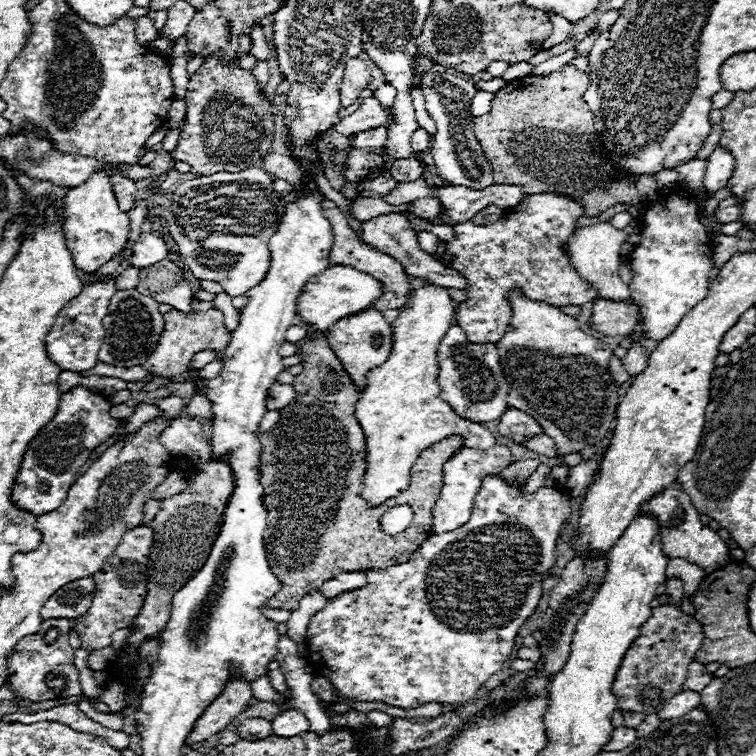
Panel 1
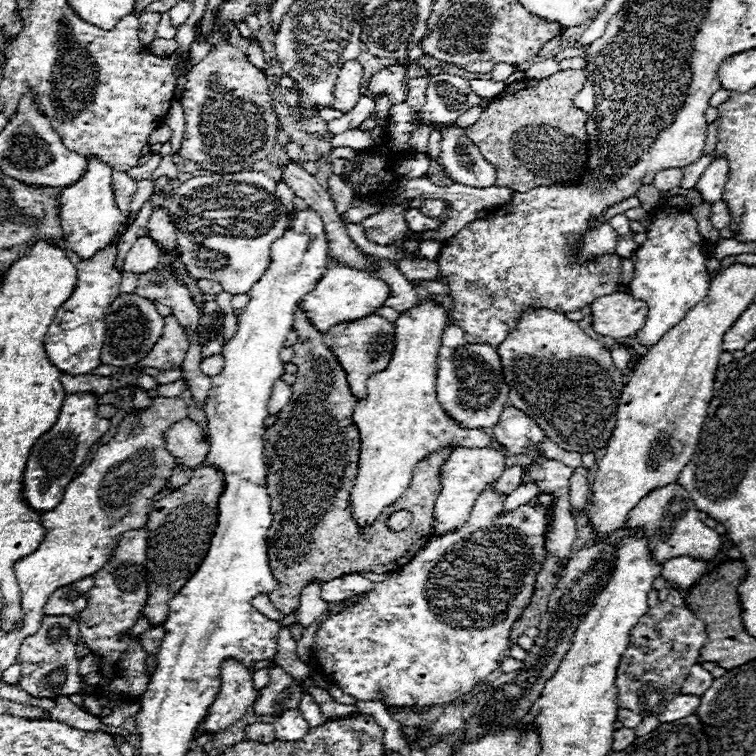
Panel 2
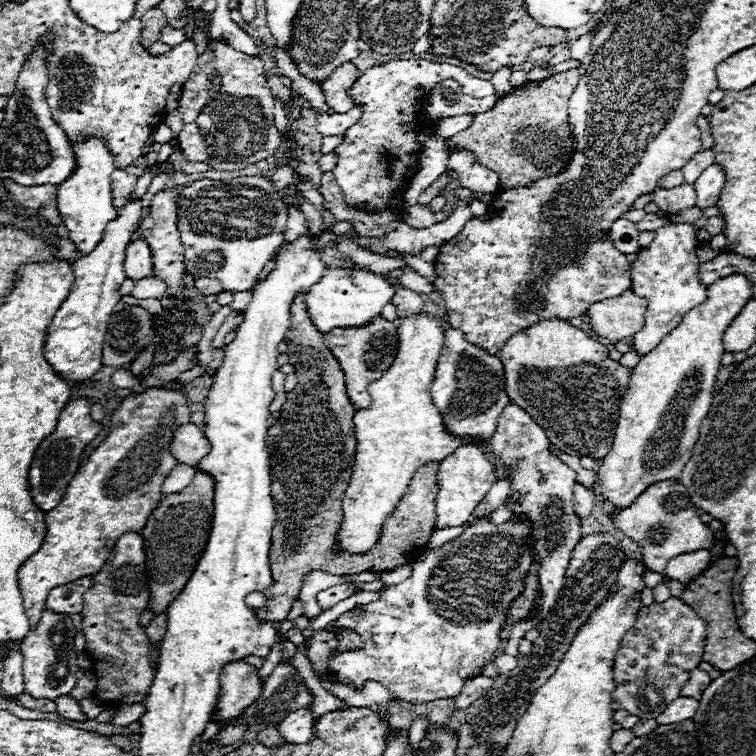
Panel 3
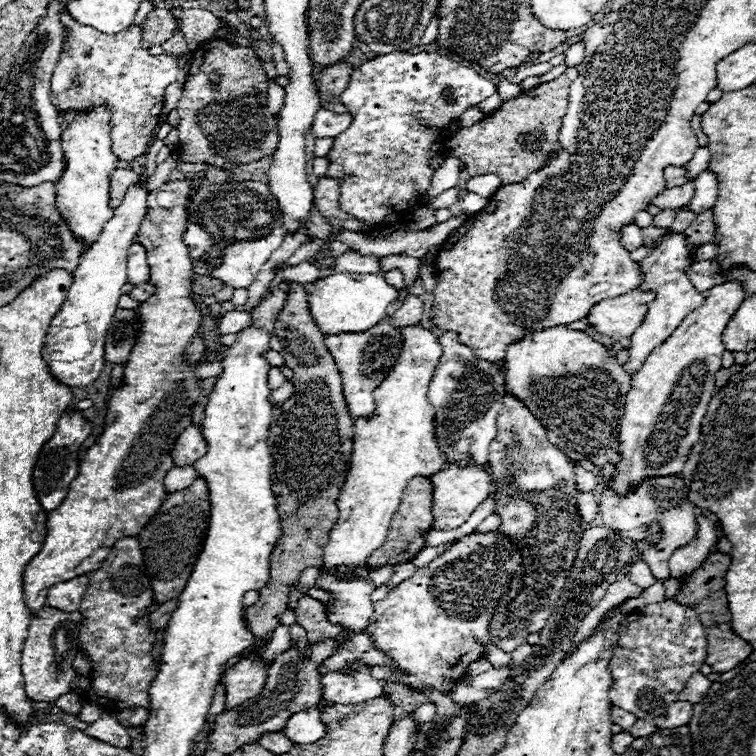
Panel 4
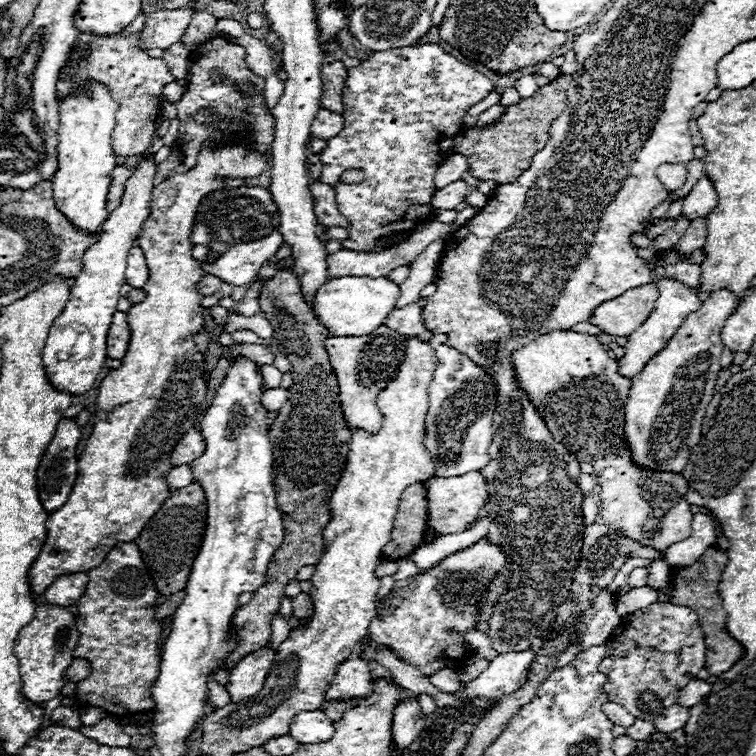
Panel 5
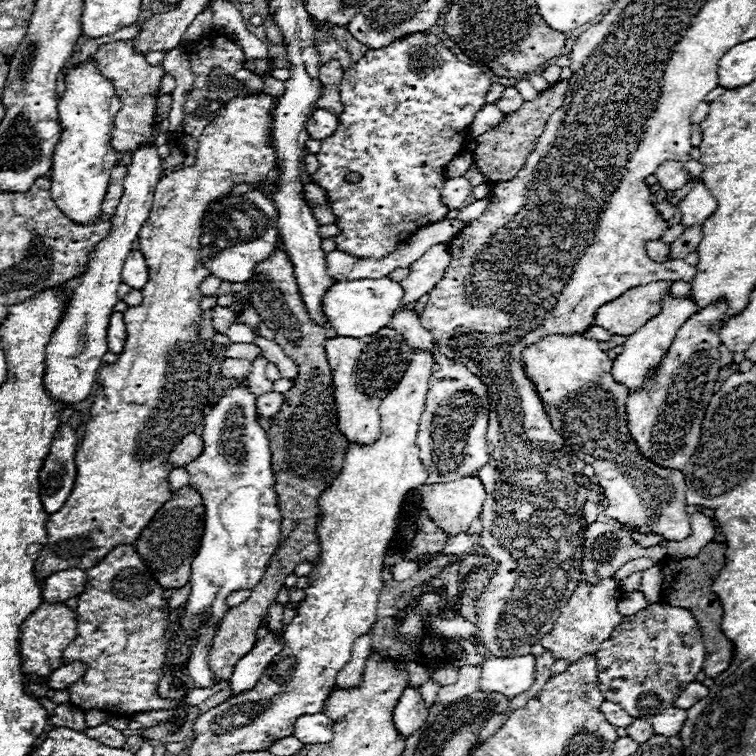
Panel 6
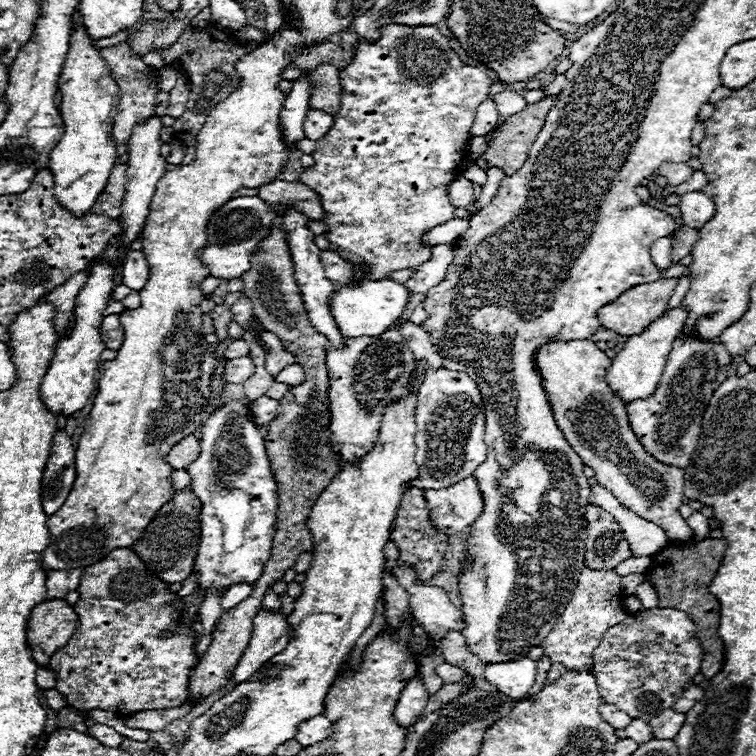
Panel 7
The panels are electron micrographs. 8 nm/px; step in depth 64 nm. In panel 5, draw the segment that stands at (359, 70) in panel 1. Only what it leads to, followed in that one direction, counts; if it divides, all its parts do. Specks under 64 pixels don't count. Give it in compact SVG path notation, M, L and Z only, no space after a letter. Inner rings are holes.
M330 62L322 66L322 98L320 98L320 106L342 114L344 106L342 106L342 88L348 76L348 68L342 62Z

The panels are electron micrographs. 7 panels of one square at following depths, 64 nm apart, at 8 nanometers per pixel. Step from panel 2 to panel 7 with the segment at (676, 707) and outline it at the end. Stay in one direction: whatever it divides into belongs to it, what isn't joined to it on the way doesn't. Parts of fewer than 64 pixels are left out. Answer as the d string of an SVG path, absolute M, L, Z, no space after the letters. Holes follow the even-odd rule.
M672 708L664 710L660 716L654 716L654 718L650 720L654 738L660 738L660 740L676 738L676 734L680 732L684 720L686 720L686 714L682 714L682 712L674 712Z

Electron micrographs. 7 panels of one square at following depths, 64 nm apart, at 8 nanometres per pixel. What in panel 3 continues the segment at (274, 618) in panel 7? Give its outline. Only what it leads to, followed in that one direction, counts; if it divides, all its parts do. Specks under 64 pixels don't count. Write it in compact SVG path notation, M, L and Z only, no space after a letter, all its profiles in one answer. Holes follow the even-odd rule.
M228 662L220 672L220 696L216 704L216 722L228 722L240 716L262 692L258 668L246 662Z

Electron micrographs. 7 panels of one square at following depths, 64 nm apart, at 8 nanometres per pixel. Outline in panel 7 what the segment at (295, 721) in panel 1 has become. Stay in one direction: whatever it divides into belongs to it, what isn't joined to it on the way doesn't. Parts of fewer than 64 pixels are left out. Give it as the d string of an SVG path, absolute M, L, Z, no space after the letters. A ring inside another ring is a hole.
M318 714L298 724L296 740L300 740L302 746L312 746L316 742L326 740L330 734L332 734L332 722L324 714Z

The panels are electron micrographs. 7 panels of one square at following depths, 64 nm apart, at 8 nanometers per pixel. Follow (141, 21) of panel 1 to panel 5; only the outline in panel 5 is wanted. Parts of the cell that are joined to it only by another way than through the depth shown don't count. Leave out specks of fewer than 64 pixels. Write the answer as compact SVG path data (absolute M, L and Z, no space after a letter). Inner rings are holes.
M182 8L174 12L156 10L146 16L146 24L140 32L140 48L168 48L170 44L178 42L190 24L194 8Z

